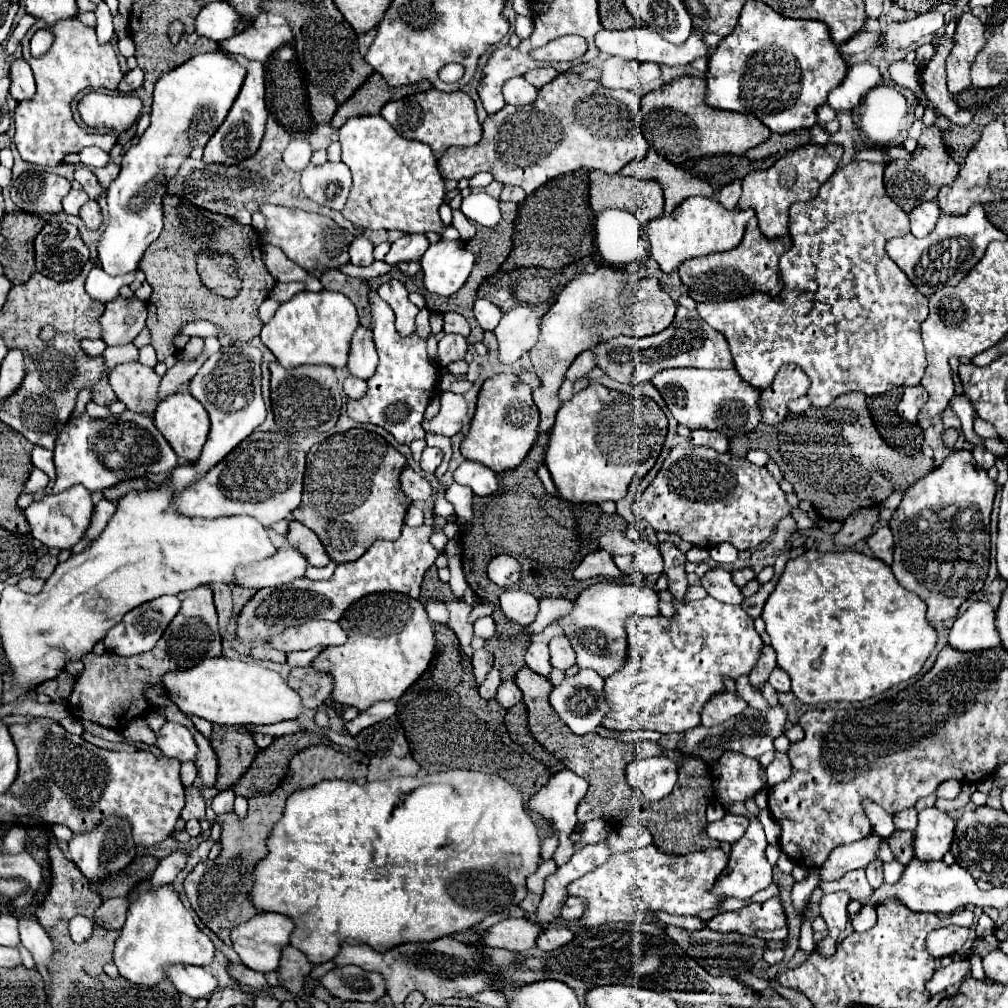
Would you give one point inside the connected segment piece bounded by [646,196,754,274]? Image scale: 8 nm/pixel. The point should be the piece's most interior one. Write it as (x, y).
(699, 226)

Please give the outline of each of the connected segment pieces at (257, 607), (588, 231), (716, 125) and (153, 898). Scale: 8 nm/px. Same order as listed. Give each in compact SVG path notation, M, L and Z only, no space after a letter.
M402 526L402 536L394 542L390 540L376 540L364 556L354 562L344 562L336 566L336 572L330 580L312 582L306 576L278 586L278 588L262 588L258 590L252 600L244 606L238 616L238 636L250 648L254 658L264 658L272 662L284 662L286 654L270 648L268 638L284 632L290 626L298 626L312 618L322 618L330 622L340 622L344 612L356 604L362 596L374 592L402 592L412 598L418 598L420 584L426 570L434 564L438 552L430 544L434 528L432 526Z
M576 170L574 174L550 180L530 194L518 208L518 218L514 222L514 248L502 268L560 268L592 254L596 216L588 202L588 190L588 170Z
M682 76L642 98L642 134L650 148L672 164L712 154L744 154L770 136L770 130L756 116L706 106L704 90L706 82L702 78Z
M142 882L134 892L136 894L132 896L122 936L114 946L114 964L118 966L120 976L142 986L156 986L168 980L166 968L174 964L210 966L214 958L214 944L196 926L192 914L184 908L170 884L148 890L148 882Z

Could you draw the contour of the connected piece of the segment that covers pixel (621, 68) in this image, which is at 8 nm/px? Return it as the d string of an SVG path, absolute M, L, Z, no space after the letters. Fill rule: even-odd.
M606 58L598 64L598 70L600 70L598 82L604 84L606 88L624 88L642 94L644 64L622 58Z

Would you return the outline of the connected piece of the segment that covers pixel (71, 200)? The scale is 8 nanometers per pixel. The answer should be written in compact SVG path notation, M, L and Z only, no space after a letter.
M72 188L72 190L66 194L66 198L62 200L62 208L64 208L66 214L78 216L78 210L80 210L80 206L82 206L86 200L88 200L88 196L86 196L84 190Z

